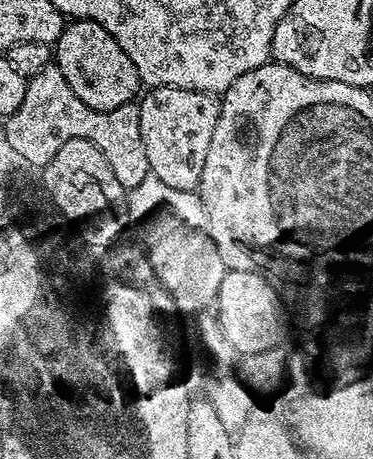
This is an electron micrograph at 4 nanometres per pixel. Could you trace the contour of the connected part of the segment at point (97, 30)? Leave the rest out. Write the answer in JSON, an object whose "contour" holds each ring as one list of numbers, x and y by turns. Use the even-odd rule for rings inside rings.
{"contour":[[73,19,54,45,54,64,62,70,70,90,94,110,109,112,129,103,141,87,140,75,131,58,118,46,118,42,98,22]]}

